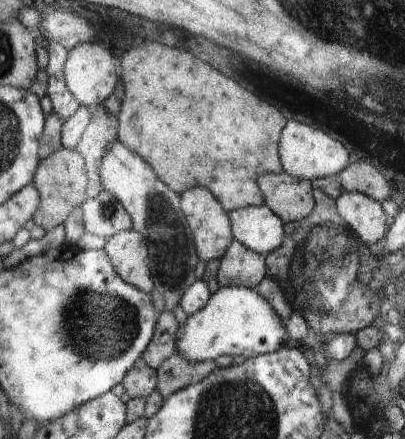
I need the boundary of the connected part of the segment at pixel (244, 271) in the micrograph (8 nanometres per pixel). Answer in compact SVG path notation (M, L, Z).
M233 241L222 259L219 279L223 287L238 285L255 290L265 279L265 261L261 254Z

